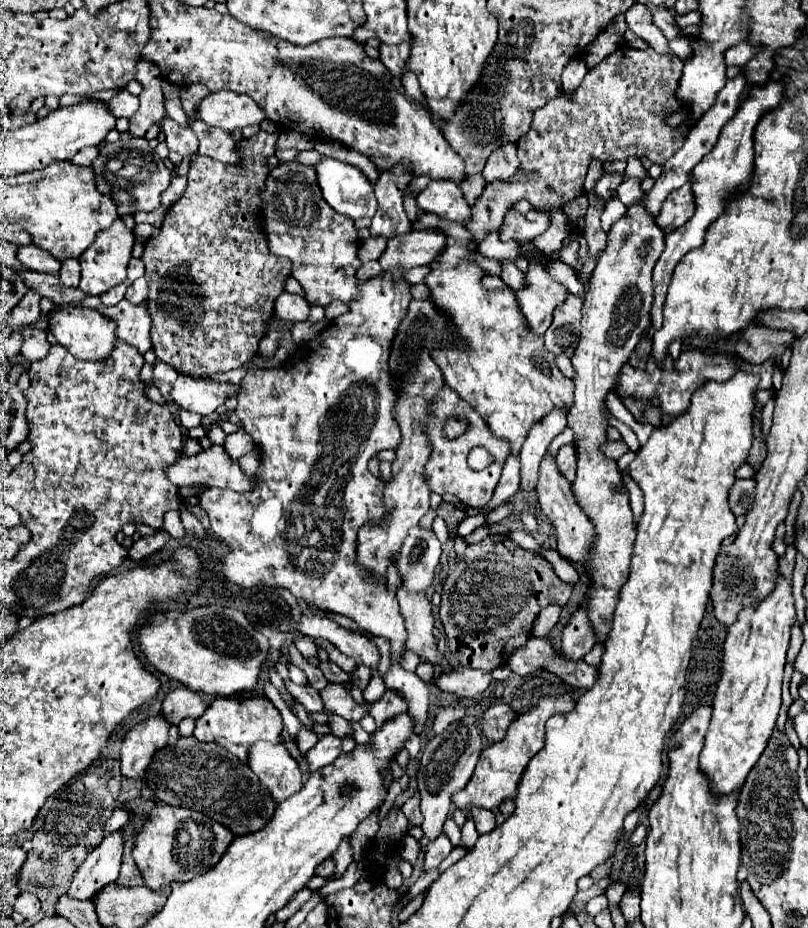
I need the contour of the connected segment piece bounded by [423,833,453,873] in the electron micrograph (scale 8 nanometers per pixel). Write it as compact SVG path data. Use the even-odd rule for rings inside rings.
M441 833L431 845L429 845L429 849L427 849L427 855L425 855L425 863L423 863L423 873L427 873L427 871L431 871L431 869L435 869L447 855L449 855L449 851L453 849L453 845L451 845L451 841L449 841L449 837L445 835L445 833Z

